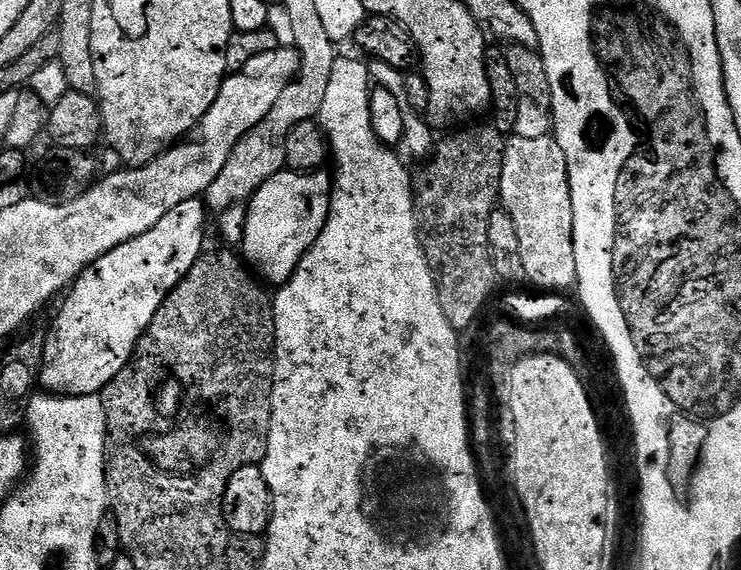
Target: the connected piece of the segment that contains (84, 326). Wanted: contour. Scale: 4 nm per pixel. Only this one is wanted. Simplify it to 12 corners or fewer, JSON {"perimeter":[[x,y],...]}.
{"perimeter":[[200,198],[72,281],[45,393],[97,395],[205,251]]}

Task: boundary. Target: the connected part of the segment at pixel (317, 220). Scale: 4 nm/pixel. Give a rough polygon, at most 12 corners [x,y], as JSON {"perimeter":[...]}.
{"perimeter":[[285,170],[246,204],[242,256],[285,284],[322,234],[332,180]]}

